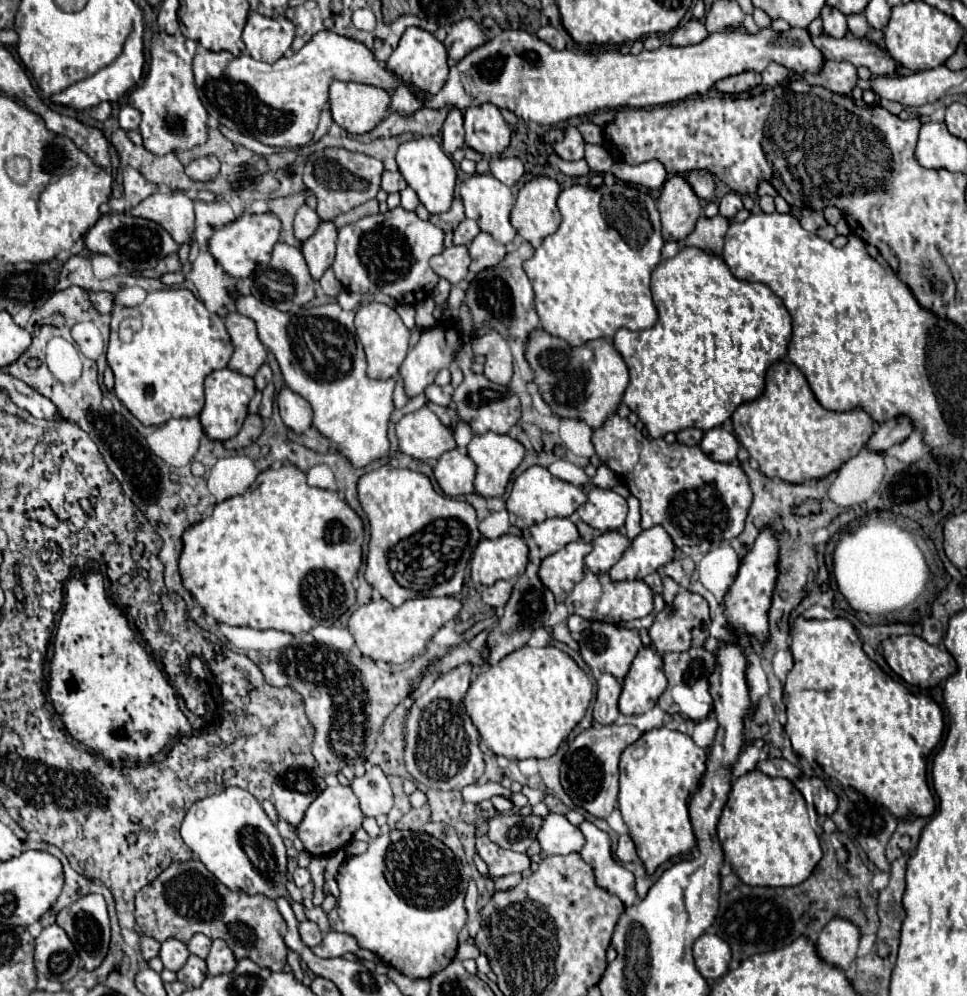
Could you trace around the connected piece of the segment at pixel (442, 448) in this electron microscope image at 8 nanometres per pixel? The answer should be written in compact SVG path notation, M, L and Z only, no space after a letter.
M427 407L405 415L397 423L395 433L399 439L399 451L421 461L439 459L445 451L457 447L453 431L449 431Z

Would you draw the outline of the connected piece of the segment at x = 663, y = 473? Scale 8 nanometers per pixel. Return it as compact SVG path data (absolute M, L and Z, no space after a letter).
M613 415L605 421L603 427L593 429L593 445L597 457L607 465L623 485L635 495L641 503L641 527L649 529L653 525L663 525L671 535L677 547L691 545L697 547L703 541L709 541L711 547L719 547L721 541L729 541L743 531L743 523L753 499L749 481L739 463L717 463L709 459L697 445L689 447L683 443L665 443L665 439L649 439L639 429L635 429L627 419Z

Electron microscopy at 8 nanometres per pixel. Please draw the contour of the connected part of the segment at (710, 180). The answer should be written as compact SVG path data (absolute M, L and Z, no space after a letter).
M705 169L691 171L687 175L687 181L695 189L699 199L711 199L715 195L715 177L709 171L705 171Z

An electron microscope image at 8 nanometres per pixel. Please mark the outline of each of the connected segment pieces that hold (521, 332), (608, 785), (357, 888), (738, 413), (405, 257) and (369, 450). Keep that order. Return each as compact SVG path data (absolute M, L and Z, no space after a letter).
M523 241L517 249L509 251L499 265L481 271L467 285L465 303L469 305L471 315L475 319L475 329L479 329L479 325L483 325L483 321L487 321L487 325L491 325L493 329L499 329L499 333L503 333L503 337L513 335L525 343L529 333L539 327L539 317L533 307L533 285L523 271L523 261L531 259L533 253L535 253L533 245L529 241Z
M593 721L589 729L581 731L573 743L569 743L561 765L561 785L577 807L601 819L609 817L619 793L619 755L641 735L643 733L633 725L601 725Z
M401 831L401 839L395 839L389 833L379 835L369 843L369 849L363 855L345 861L335 879L341 889L337 901L339 917L345 925L345 933L353 935L361 949L377 953L387 965L409 979L429 979L451 963L457 953L457 933L467 921L463 905L467 883L459 873L459 859L445 843L427 833Z
M781 359L767 369L763 395L739 405L731 419L739 443L749 451L751 459L759 465L759 471L769 479L783 479L789 483L807 483L811 479L821 479L833 473L849 457L859 453L859 449L863 449L873 435L873 419L863 409L853 409L845 413L823 409L815 399L805 375L789 359Z
M395 207L387 213L363 217L359 221L349 223L343 229L339 229L337 255L333 261L333 269L335 269L335 277L351 293L383 291L383 293L391 295L397 303L415 305L415 303L427 299L439 281L435 271L429 267L429 259L441 251L443 251L443 231L439 227L435 227L431 221L421 221L413 211L405 211L403 207Z
M233 289L231 299L241 315L251 317L257 323L259 339L263 345L267 345L283 371L285 385L299 393L303 399L307 399L313 407L313 425L331 441L343 447L343 455L355 465L355 467L365 467L371 461L377 461L379 457L389 455L389 439L387 439L387 429L389 429L389 417L393 413L393 387L395 379L389 381L375 381L367 377L367 361L363 351L357 351L357 345L351 347L351 371L343 373L343 377L331 377L331 379L315 379L303 369L301 357L305 357L305 345L295 345L297 341L315 341L321 353L325 355L325 349L321 339L313 337L313 327L311 327L311 315L309 321L305 321L305 315L299 313L283 313L271 305L265 305L263 301L257 301L253 295L241 295L237 289Z

